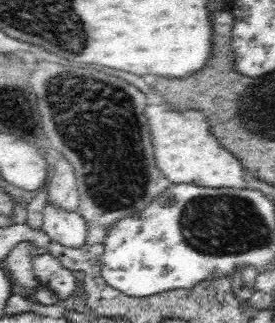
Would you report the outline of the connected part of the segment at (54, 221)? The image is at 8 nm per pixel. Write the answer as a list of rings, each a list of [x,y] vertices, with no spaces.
[[[53,200],[43,207],[43,231],[70,247],[79,247],[86,238],[85,220],[78,210],[71,211]]]

